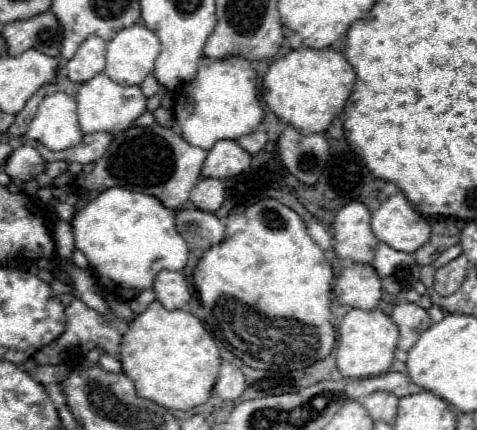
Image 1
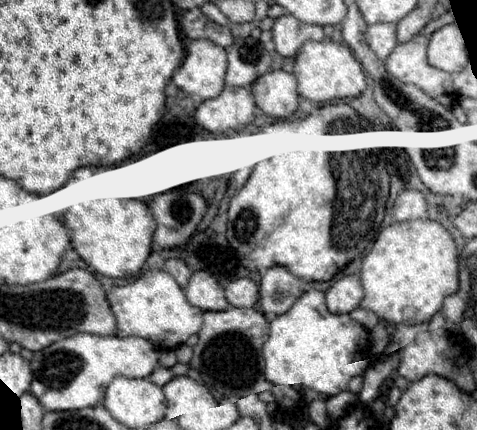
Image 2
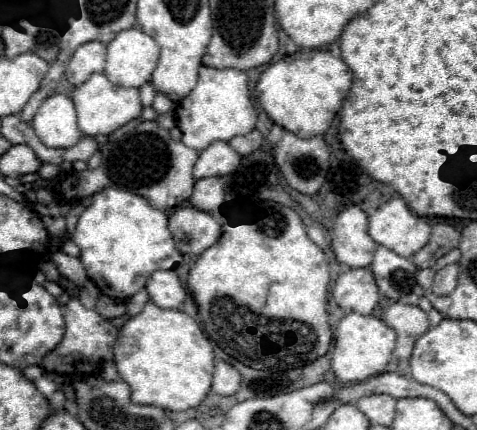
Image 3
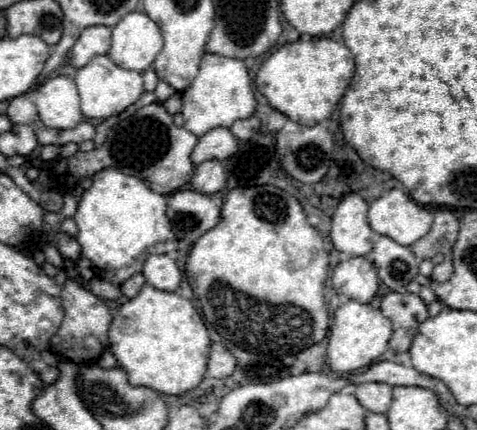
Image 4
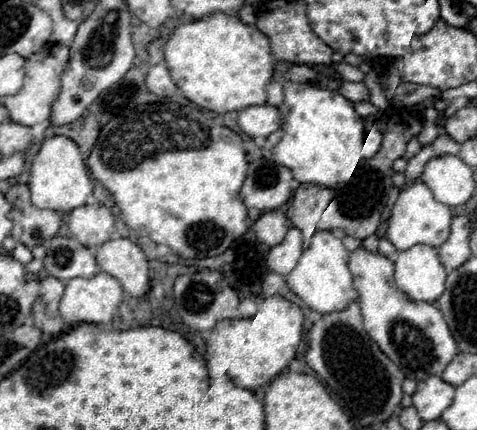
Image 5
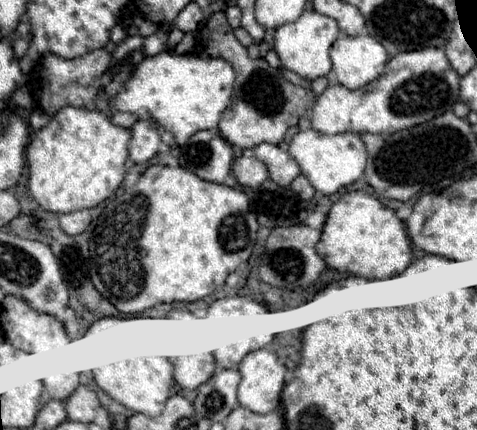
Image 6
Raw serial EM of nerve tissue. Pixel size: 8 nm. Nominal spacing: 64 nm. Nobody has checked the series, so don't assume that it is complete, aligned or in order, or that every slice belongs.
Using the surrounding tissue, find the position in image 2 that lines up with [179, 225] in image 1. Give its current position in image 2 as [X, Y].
[280, 307]

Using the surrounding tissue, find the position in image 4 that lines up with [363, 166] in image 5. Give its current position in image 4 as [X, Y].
[121, 164]

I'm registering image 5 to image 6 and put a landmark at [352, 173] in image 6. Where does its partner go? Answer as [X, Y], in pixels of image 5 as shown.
[317, 300]

